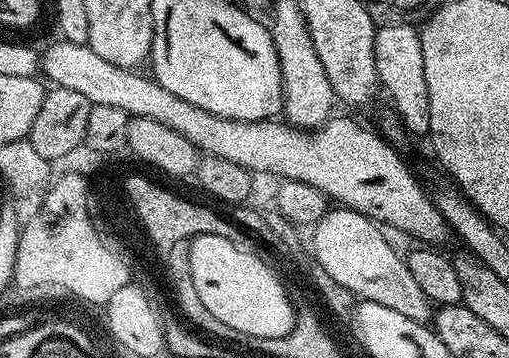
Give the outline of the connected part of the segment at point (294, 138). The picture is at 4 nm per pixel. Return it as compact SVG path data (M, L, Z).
M64 40L47 47L45 54L43 50L39 66L53 86L71 88L71 92L87 96L92 105L121 109L135 118L159 120L159 124L167 124L167 128L175 128L175 132L187 136L198 151L231 160L231 164L239 164L253 174L281 174L291 181L311 184L338 207L359 212L390 231L402 230L418 238L421 241L418 243L441 244L437 242L444 240L445 233L450 233L450 226L433 202L430 191L417 183L408 164L388 146L390 143L380 133L377 135L360 126L353 118L330 117L324 126L312 132L298 130L281 120L236 122L220 118L179 100L179 96L159 85L156 78L143 78L130 67L111 64L111 60L103 60L88 44L71 44Z

